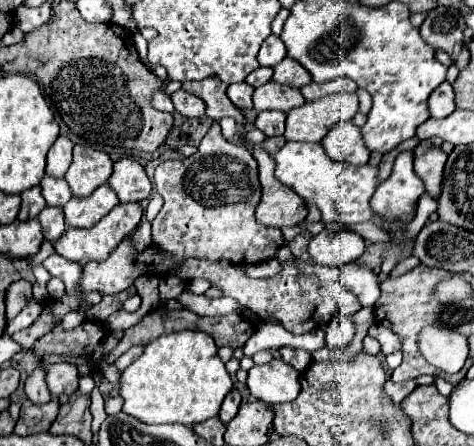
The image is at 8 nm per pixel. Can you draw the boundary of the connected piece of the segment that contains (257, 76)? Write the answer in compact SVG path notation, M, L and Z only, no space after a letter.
M257 67L253 73L247 75L247 83L253 85L253 87L259 87L259 85L265 85L267 81L271 81L271 75L273 75L273 69L271 67Z

